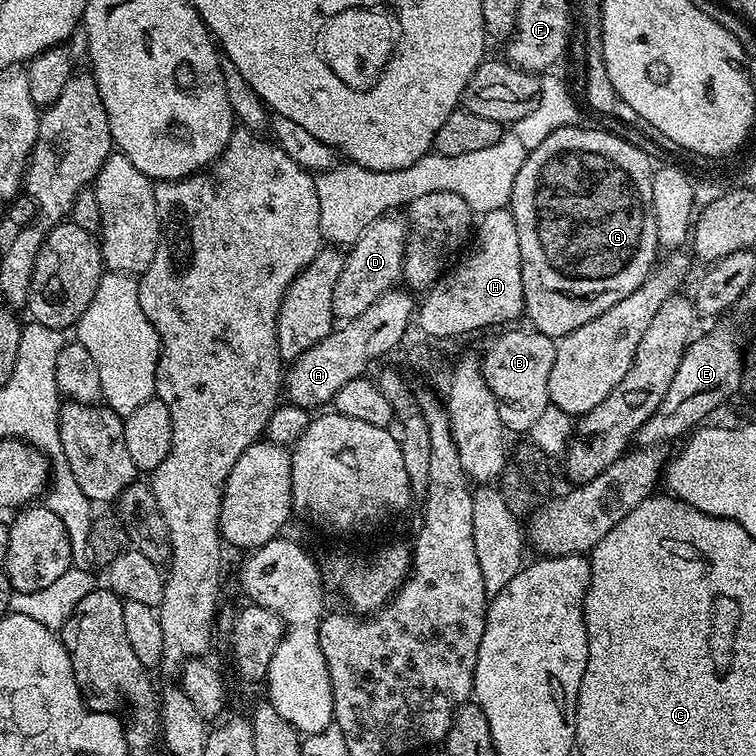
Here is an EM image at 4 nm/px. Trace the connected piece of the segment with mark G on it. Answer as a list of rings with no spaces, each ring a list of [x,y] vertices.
[[[572,125],[566,128],[554,130],[545,141],[542,142],[537,149],[529,151],[527,155],[521,159],[520,169],[514,178],[514,186],[512,187],[512,199],[510,201],[510,209],[513,214],[514,223],[518,230],[518,245],[521,250],[521,276],[522,276],[522,290],[524,291],[524,310],[523,315],[528,318],[532,324],[531,327],[537,332],[546,334],[553,338],[559,338],[570,334],[570,330],[578,330],[578,326],[586,326],[586,322],[590,322],[590,318],[598,318],[598,314],[606,314],[606,310],[610,310],[610,306],[615,306],[617,302],[622,302],[622,298],[626,298],[630,294],[634,294],[634,290],[638,290],[638,286],[642,286],[644,279],[652,273],[654,265],[657,263],[658,255],[661,251],[660,243],[658,242],[658,226],[654,224],[654,206],[652,205],[652,174],[654,171],[654,164],[648,161],[648,156],[640,148],[635,148],[628,140],[623,140],[620,136],[615,136],[612,132],[603,132],[600,128],[582,128],[583,126]]]

